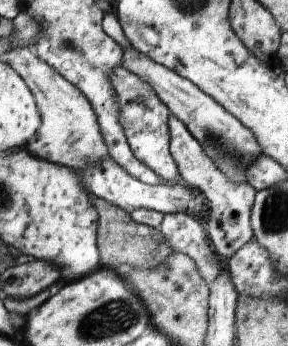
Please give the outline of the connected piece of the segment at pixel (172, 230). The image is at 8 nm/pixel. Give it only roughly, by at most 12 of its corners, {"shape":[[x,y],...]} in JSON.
{"shape":[[164,214],[159,229],[210,289],[221,268],[204,220]]}

